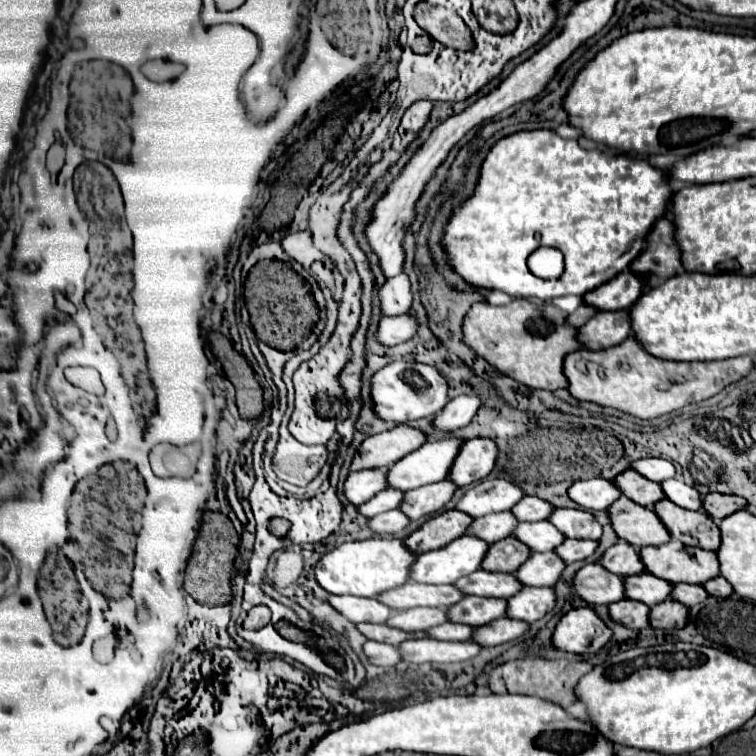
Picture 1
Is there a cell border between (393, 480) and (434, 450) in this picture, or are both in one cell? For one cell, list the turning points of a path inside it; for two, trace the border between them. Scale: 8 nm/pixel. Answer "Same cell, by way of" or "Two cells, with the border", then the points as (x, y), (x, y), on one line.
Same cell, by way of (394, 479)

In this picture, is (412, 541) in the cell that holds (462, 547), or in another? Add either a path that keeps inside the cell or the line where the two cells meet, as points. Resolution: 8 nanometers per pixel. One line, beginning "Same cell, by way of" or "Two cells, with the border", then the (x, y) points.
Two cells, with the border (418, 554), (441, 549), (449, 545), (450, 541), (469, 532)

